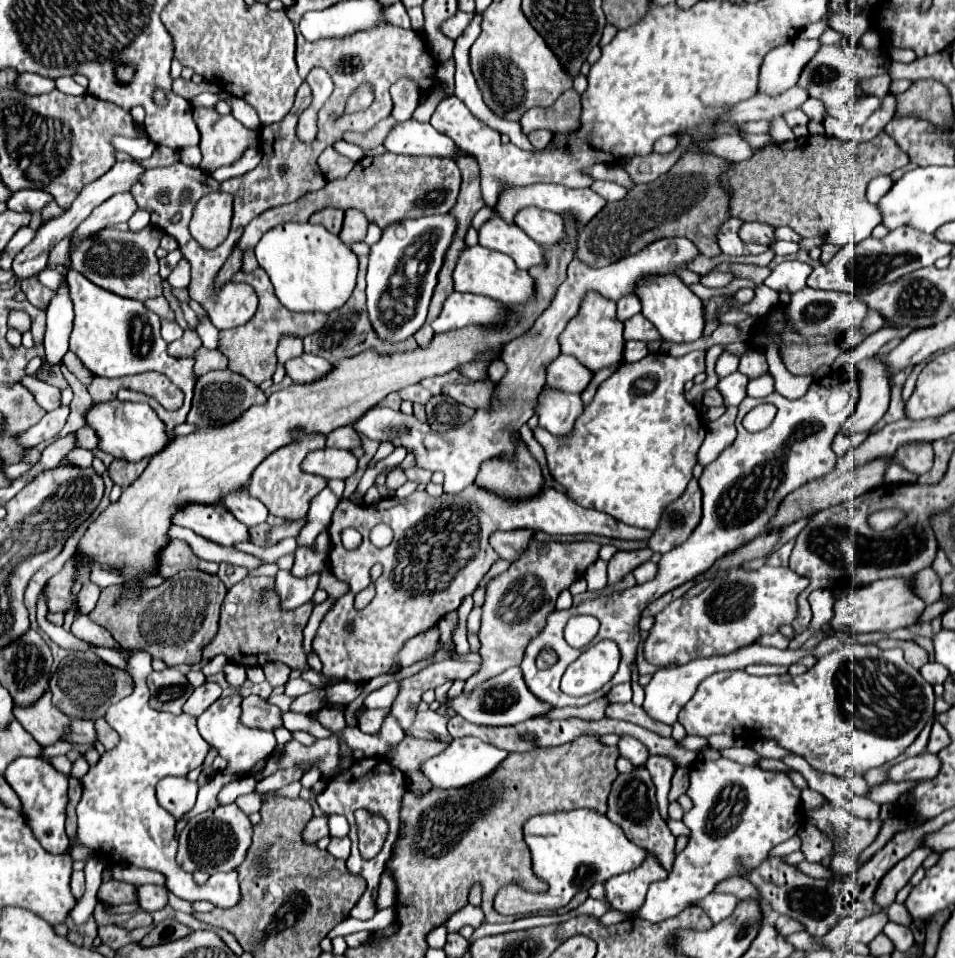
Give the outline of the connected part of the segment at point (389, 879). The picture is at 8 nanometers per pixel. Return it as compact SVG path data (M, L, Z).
M384 871L382 873L382 881L380 881L380 889L378 889L378 901L376 907L384 909L396 903L396 883L394 883L394 873L392 871Z

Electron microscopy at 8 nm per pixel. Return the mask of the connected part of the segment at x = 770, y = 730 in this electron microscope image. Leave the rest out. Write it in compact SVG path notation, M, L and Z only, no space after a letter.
M844 645L826 653L804 675L770 675L752 677L746 671L720 671L696 689L694 697L684 705L678 721L688 735L714 735L726 733L734 737L776 739L784 749L802 755L814 769L832 773L836 777L862 775L870 767L880 767L898 757L924 729L926 721L934 715L934 689L920 671L910 667L902 651L882 651L876 645L854 647L854 659L844 657Z

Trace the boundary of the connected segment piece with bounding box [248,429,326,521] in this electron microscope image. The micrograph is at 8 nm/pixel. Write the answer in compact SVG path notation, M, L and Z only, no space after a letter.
M294 429L290 435L294 439L292 443L288 443L286 447L280 447L268 459L264 459L264 463L260 463L256 467L256 471L252 473L252 479L248 483L248 493L252 493L252 497L260 499L272 515L296 521L306 517L310 499L326 487L324 477L310 475L310 473L302 471L302 461L306 459L306 455L326 447L326 435L306 433L302 429Z

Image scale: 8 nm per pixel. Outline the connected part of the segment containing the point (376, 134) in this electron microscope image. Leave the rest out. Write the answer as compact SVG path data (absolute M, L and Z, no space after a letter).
M388 117L388 119L384 119L384 121L380 121L370 133L366 133L366 135L356 135L356 133L346 133L344 135L344 141L350 141L350 143L356 143L356 145L360 145L360 147L364 147L364 149L374 149L374 147L378 147L384 139L386 139L386 135L388 135L388 131L392 129L396 125L396 121L394 121L394 117Z

